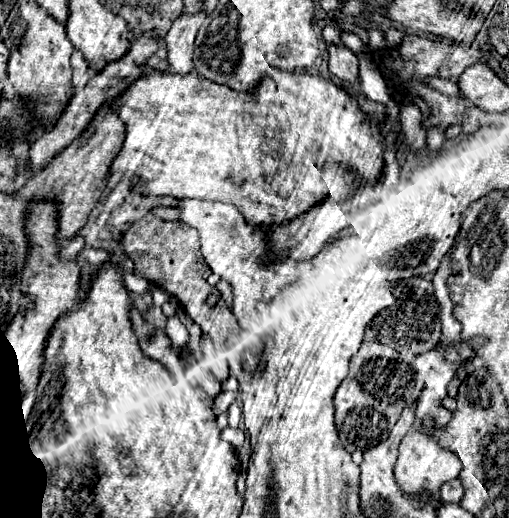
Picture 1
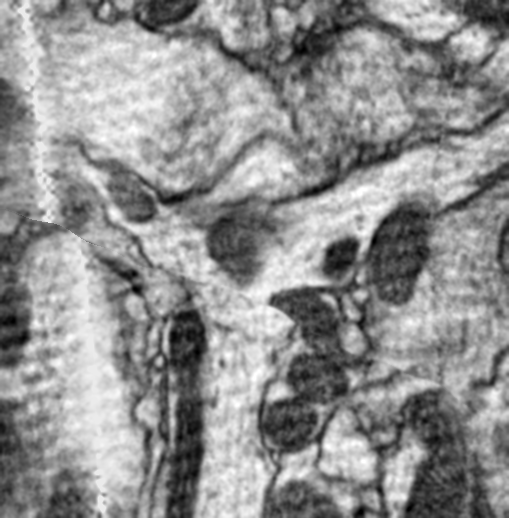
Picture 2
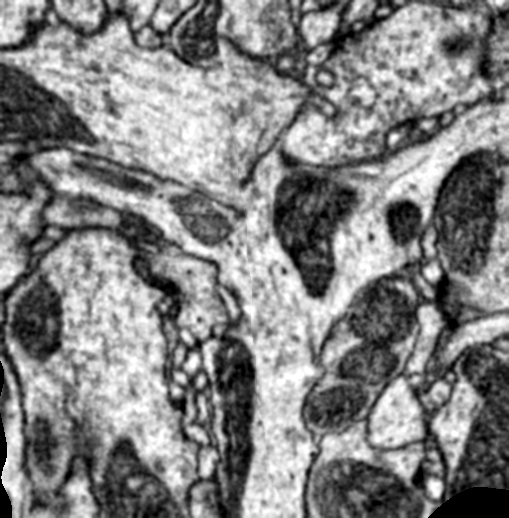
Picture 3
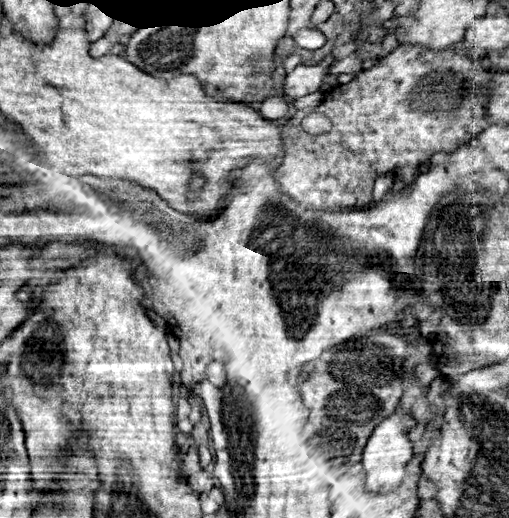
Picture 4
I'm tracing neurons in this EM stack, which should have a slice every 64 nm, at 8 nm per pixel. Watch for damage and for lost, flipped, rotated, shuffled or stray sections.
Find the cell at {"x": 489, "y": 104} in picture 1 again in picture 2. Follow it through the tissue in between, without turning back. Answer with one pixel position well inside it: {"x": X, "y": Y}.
{"x": 459, "y": 108}

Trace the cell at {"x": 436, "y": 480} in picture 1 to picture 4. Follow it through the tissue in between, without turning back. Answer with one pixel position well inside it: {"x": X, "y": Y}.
{"x": 387, "y": 451}

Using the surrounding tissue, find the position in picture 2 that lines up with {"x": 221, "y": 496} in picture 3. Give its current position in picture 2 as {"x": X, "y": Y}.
{"x": 167, "y": 488}

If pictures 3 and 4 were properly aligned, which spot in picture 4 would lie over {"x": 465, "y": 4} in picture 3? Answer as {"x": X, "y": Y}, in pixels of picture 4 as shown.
{"x": 445, "y": 48}

